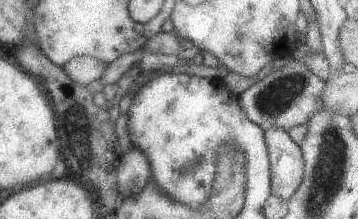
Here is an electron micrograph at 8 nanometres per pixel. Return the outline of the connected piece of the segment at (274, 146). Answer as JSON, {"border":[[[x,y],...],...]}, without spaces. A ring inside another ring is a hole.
{"border":[[[280,129],[265,132],[271,172],[271,194],[289,199],[303,177],[304,159],[299,144]]]}

